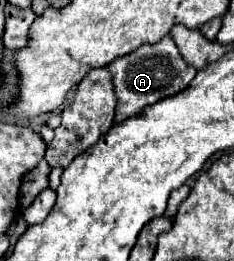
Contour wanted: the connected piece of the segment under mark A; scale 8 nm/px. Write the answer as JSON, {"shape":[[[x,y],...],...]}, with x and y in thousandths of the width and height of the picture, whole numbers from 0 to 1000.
{"shape":[[[705,134],[662,172],[611,172],[560,211],[491,226],[491,241],[466,249],[466,272],[483,287],[491,318],[491,364],[500,364],[500,425],[491,425],[491,471],[526,471],[551,448],[594,441],[628,402],[654,402],[688,387],[697,372],[731,372],[765,349],[782,349],[833,295],[833,264],[799,249],[739,157],[731,134]]]}

